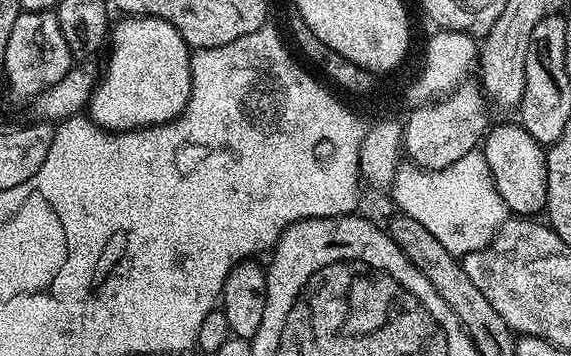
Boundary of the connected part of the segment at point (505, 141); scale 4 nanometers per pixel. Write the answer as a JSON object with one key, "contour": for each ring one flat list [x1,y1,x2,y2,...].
{"contour":[[520,122,501,123,497,128,490,130,483,140,483,154,491,177,495,181,495,189,499,197,503,197,503,205,506,212,512,213,517,217,537,217,545,211,545,202,547,201,547,154,546,148,527,129,523,129]]}

